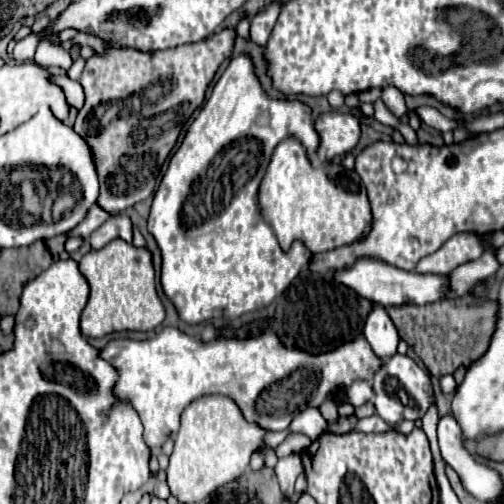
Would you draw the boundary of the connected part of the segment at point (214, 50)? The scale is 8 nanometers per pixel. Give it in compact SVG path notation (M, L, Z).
M225 28L217 34L203 38L201 42L181 44L181 46L175 46L169 50L157 50L157 52L141 52L129 46L117 46L111 42L103 54L95 52L87 60L79 80L85 90L85 106L79 110L73 128L77 134L87 138L89 146L93 148L97 174L101 180L101 194L97 204L103 210L111 214L123 212L125 208L153 194L157 184L157 174L163 162L167 160L169 152L173 150L183 130L183 124L205 100L207 84L211 84L219 64L225 58L231 58L233 44L235 44L235 30Z

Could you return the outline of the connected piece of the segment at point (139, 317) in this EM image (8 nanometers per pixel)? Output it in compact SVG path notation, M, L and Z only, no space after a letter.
M115 238L101 250L87 252L79 262L81 274L89 282L89 302L81 312L81 332L87 338L101 338L117 330L149 332L165 318L165 308L155 290L155 270L151 252Z

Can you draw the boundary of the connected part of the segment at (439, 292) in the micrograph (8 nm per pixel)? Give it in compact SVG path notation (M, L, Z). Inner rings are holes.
M359 258L351 268L339 270L337 280L345 286L359 292L363 298L381 304L381 306L401 306L401 304L429 304L445 298L449 294L449 280L447 276L439 274L413 274L407 270L401 270L397 266L385 264L381 260L373 258Z

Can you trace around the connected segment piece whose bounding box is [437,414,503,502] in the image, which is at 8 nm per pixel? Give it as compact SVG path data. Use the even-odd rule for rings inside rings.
M447 414L439 418L437 426L437 438L439 438L439 450L443 460L459 474L465 490L469 490L475 498L493 502L501 496L501 478L495 470L477 464L469 452L463 446L463 436L457 420Z

